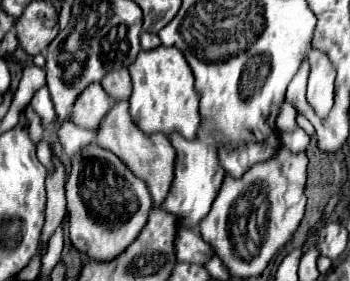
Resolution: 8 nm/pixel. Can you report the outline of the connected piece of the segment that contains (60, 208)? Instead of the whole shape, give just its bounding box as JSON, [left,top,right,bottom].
[41,160,65,242]

